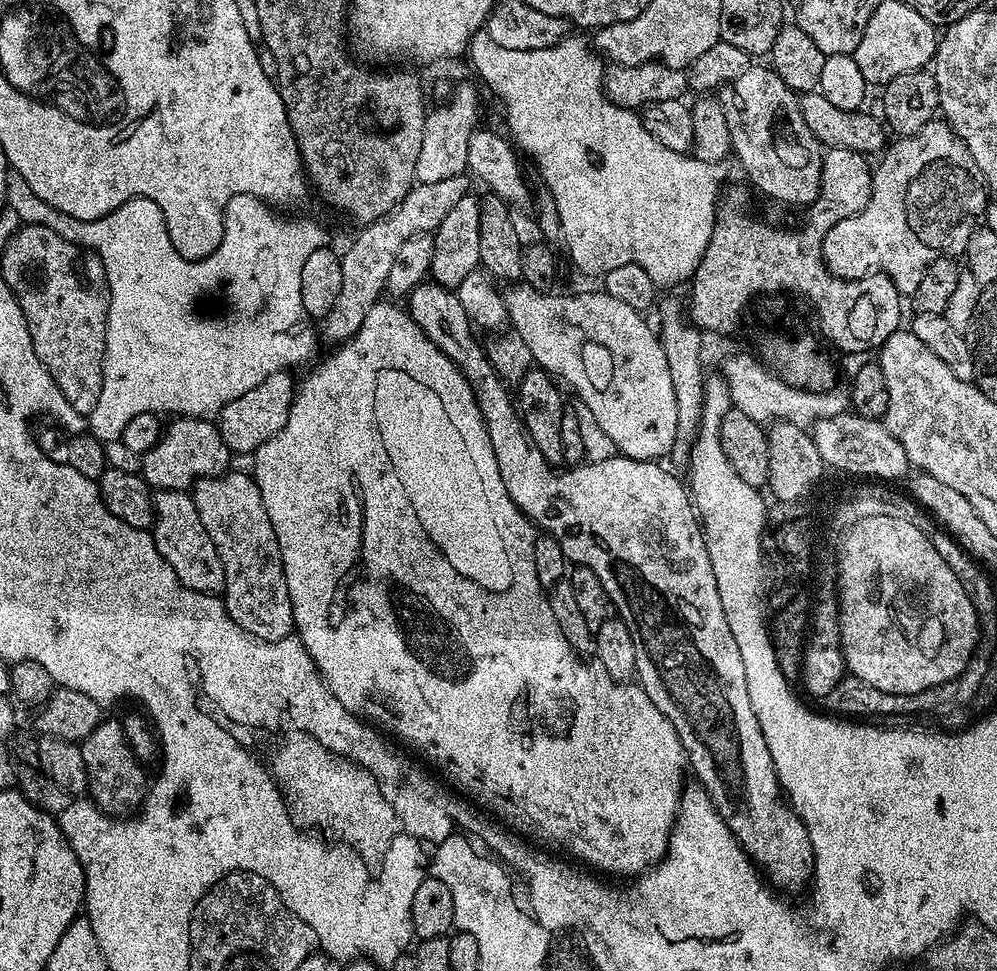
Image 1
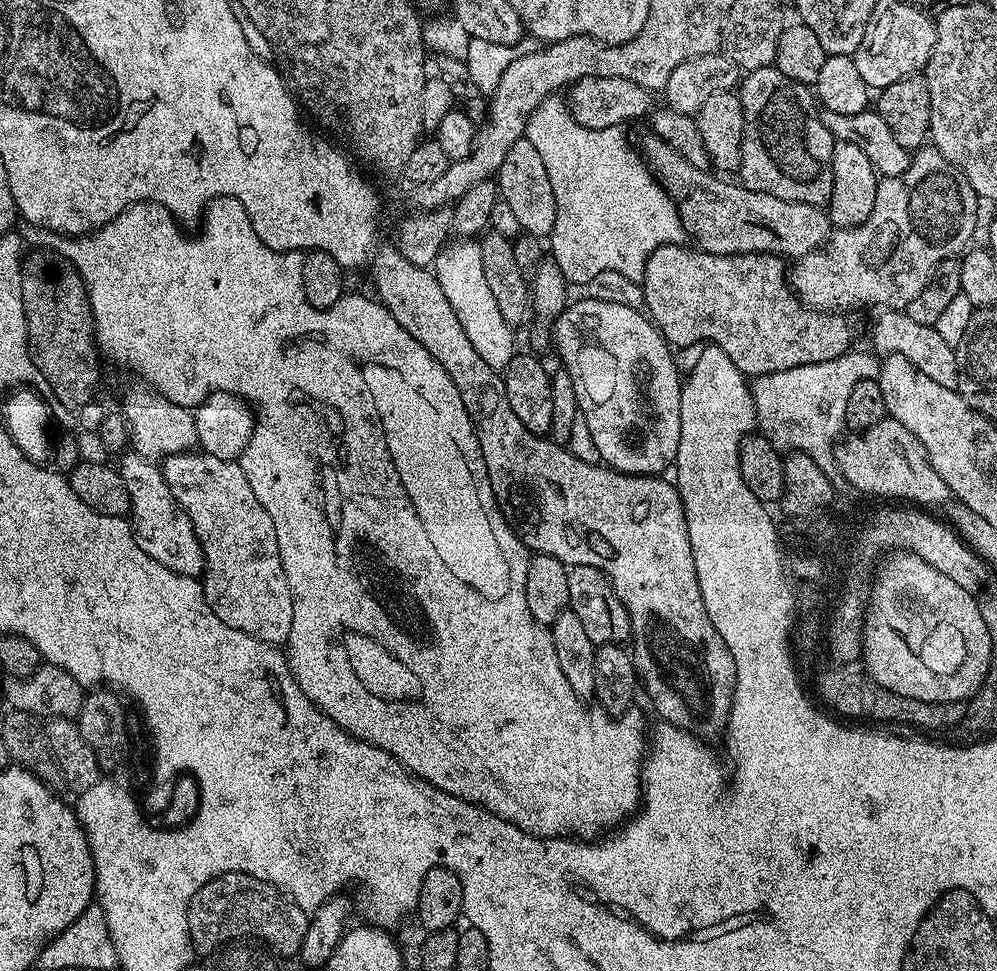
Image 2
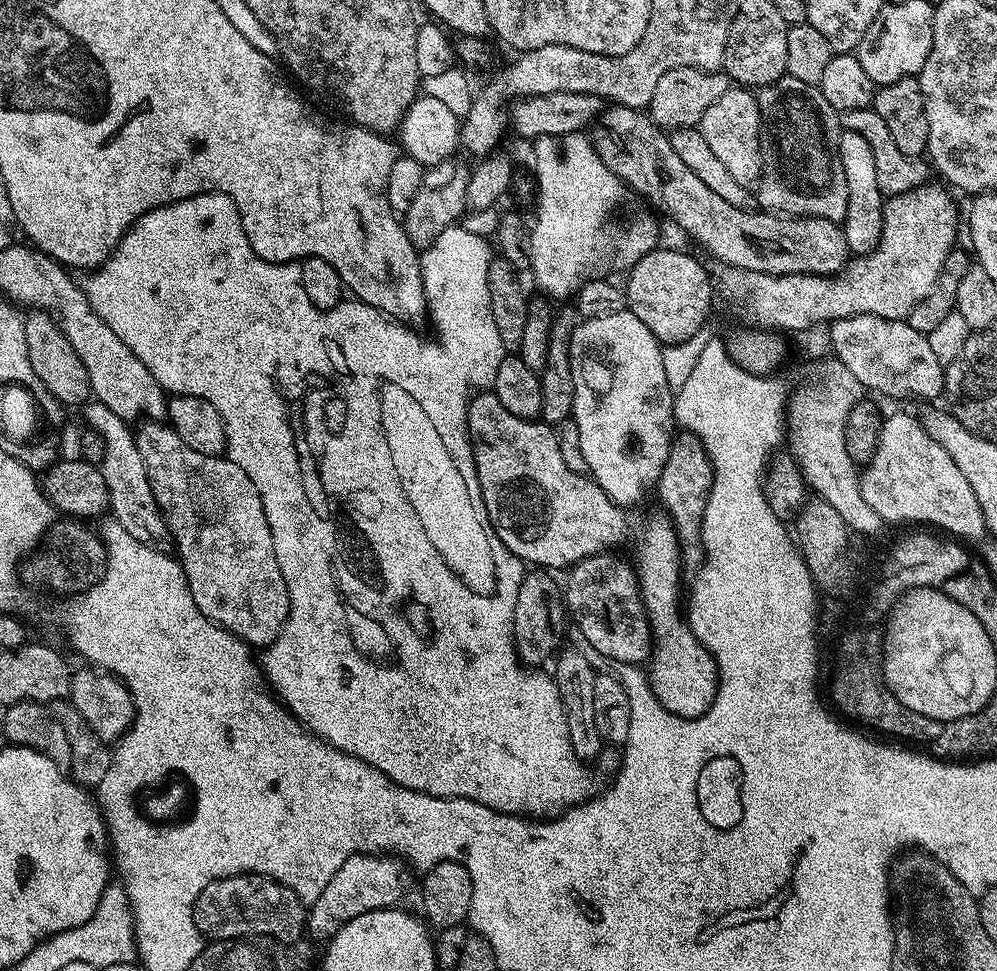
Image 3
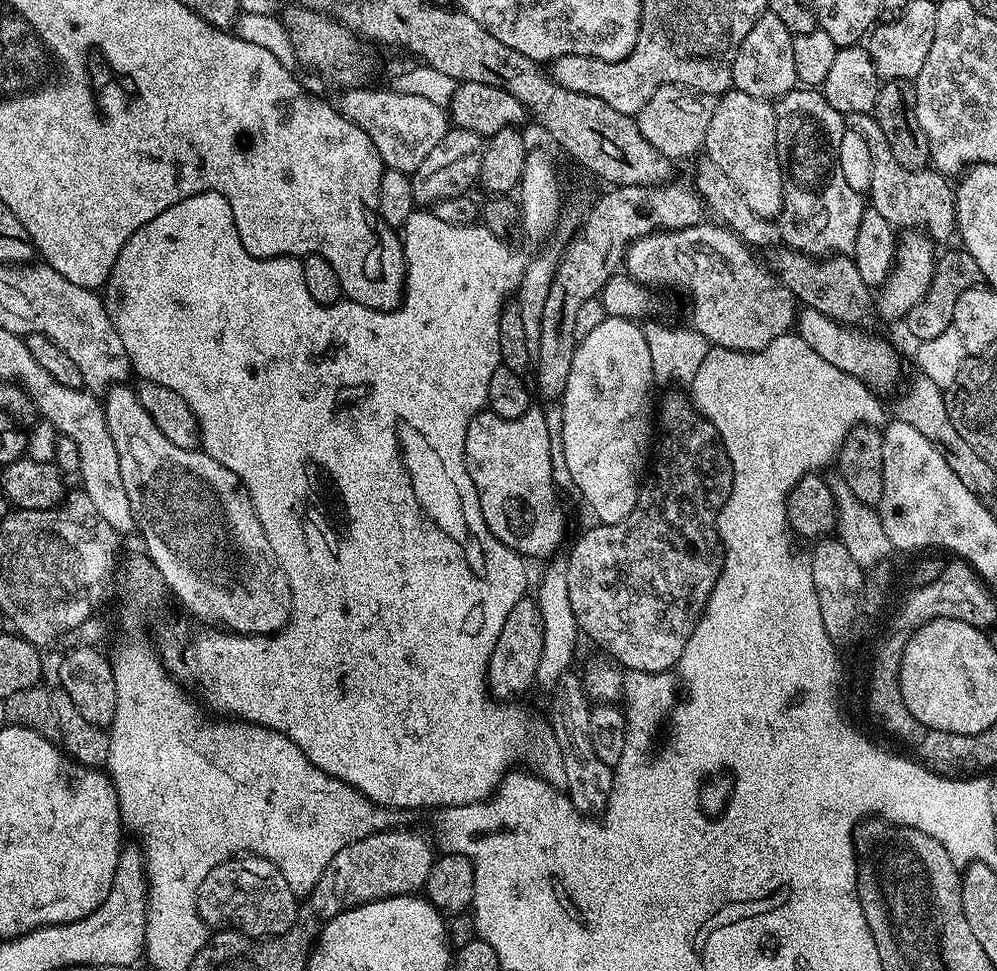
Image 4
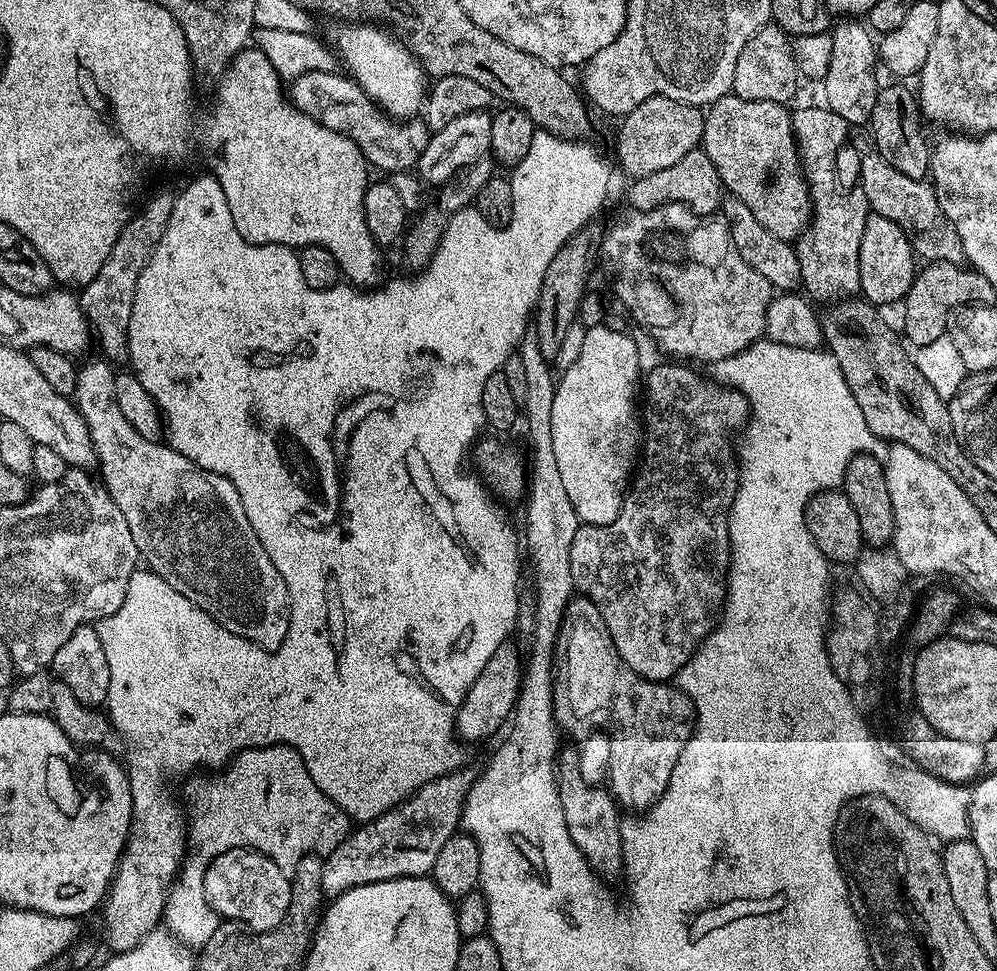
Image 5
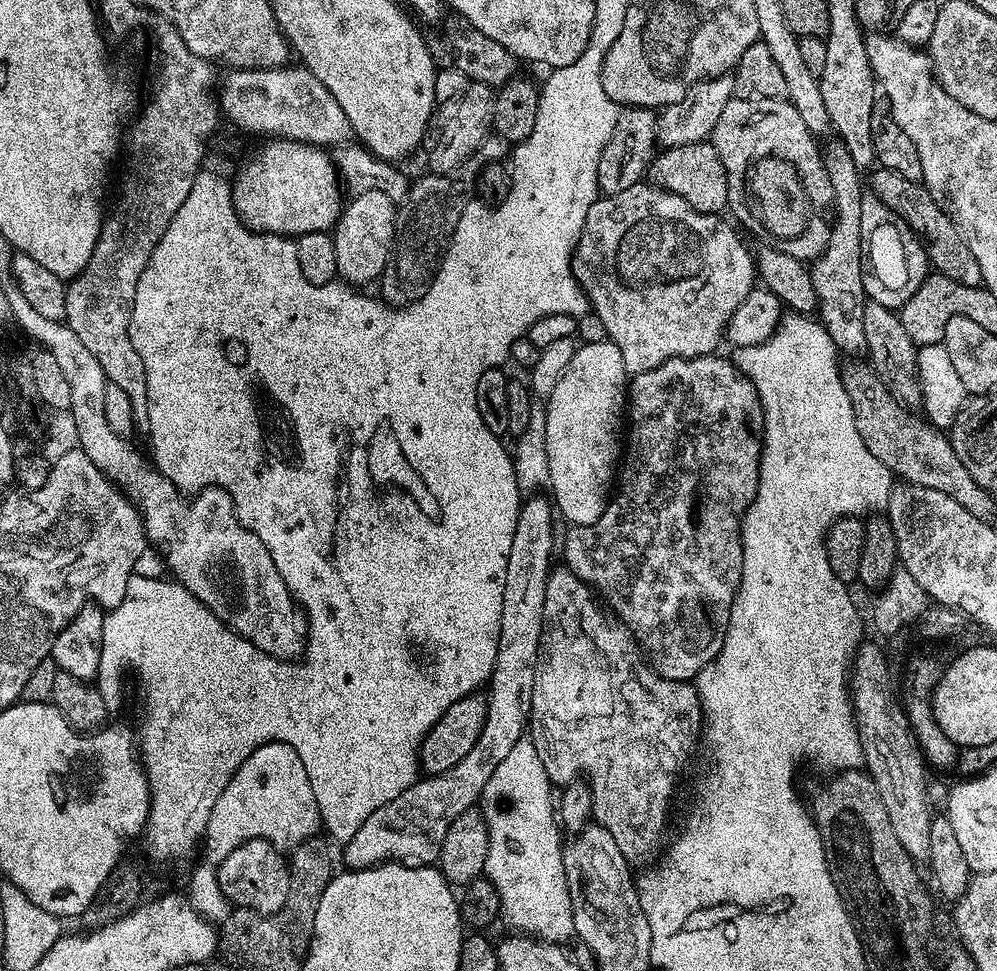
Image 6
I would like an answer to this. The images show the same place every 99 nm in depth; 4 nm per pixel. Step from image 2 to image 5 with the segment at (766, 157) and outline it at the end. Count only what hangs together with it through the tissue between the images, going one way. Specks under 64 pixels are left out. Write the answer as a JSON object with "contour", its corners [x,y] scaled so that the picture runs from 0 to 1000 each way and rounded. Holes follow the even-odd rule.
{"contour":[[[829,109],[802,111],[799,115],[795,114],[793,120],[794,137],[798,140],[806,186],[810,189],[810,201],[814,207],[810,234],[796,251],[800,262],[802,290],[805,300],[815,310],[842,311],[863,301],[861,262],[865,253],[865,237],[869,237],[869,225],[873,220],[867,198],[856,196],[847,202],[839,186],[839,164],[843,161],[843,151],[846,148],[848,151],[852,143],[853,129]]]}

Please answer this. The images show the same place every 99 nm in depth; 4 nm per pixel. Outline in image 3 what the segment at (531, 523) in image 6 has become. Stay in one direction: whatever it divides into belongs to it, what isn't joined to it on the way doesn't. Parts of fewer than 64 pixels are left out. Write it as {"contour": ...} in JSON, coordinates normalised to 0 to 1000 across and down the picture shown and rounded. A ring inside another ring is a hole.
{"contour":[[[372,877],[347,884],[347,888],[335,896],[335,904],[327,908],[327,917],[323,917],[323,921],[319,921],[317,928],[308,936],[308,963],[314,969],[328,970],[335,962],[339,962],[339,958],[343,958],[343,954],[347,954],[347,950],[351,950],[351,945],[359,945],[359,941],[371,937],[400,932],[413,910],[413,902],[405,889],[404,885],[396,881]]]}

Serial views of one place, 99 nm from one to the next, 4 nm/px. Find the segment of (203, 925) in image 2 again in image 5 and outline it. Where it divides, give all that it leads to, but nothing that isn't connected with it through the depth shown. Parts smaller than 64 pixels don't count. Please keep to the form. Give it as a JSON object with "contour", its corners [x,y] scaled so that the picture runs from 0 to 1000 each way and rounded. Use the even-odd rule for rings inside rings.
{"contour":[[[232,873],[227,880],[219,880],[205,901],[204,930],[207,929],[225,947],[237,947],[253,960],[270,960],[284,950],[289,940],[293,924],[293,907],[290,899],[283,897],[270,882],[257,877],[254,873]]]}

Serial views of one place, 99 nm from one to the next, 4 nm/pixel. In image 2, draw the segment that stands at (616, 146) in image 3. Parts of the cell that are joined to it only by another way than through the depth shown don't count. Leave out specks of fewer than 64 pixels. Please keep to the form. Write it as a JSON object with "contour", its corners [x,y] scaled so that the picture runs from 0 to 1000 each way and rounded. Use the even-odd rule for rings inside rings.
{"contour":[[[647,138],[640,144],[640,152],[649,170],[654,174],[666,197],[678,207],[682,227],[691,244],[698,246],[697,254],[717,264],[739,264],[753,260],[767,260],[783,266],[801,266],[818,255],[825,255],[826,248],[837,232],[825,213],[804,208],[788,208],[776,204],[776,200],[764,200],[747,194],[722,179],[692,171],[680,154],[676,154],[664,142]]]}

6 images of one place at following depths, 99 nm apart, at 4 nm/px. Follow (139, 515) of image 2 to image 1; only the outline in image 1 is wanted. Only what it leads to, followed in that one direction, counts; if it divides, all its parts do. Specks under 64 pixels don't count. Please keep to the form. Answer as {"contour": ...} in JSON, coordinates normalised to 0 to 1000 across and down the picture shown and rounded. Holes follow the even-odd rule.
{"contour":[[[160,505],[154,511],[154,539],[150,545],[158,571],[169,578],[175,591],[188,606],[196,610],[221,612],[225,608],[223,575],[203,542],[199,521],[195,521],[192,510],[185,505]]]}

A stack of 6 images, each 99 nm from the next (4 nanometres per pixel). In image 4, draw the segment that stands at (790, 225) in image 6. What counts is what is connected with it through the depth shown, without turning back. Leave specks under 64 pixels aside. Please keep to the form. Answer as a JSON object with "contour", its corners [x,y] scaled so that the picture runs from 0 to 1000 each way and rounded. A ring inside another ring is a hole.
{"contour":[[[731,93],[725,96],[725,98],[723,98],[718,104],[717,113],[714,114],[712,130],[708,134],[705,156],[708,158],[709,164],[714,165],[716,171],[720,171],[720,175],[724,175],[724,179],[728,179],[728,183],[732,183],[732,187],[736,187],[737,194],[740,195],[740,200],[744,200],[744,205],[746,205],[746,207],[752,212],[752,216],[756,216],[756,220],[760,220],[767,225],[781,223],[782,214],[786,210],[786,201],[784,200],[784,179],[782,178],[780,154],[778,153],[778,112],[775,104],[756,101],[756,97],[744,97],[737,93]]]}

